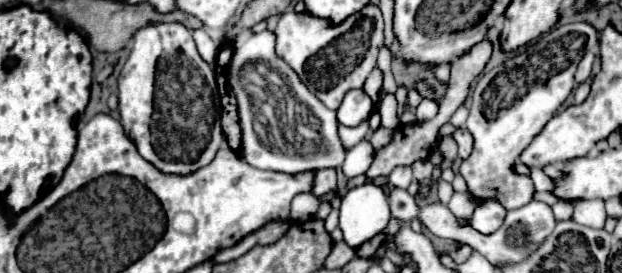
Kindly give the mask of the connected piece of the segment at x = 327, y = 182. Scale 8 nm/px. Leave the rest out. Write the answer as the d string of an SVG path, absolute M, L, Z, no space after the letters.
M324 170L314 176L314 188L332 188L336 190L336 172L334 170Z

